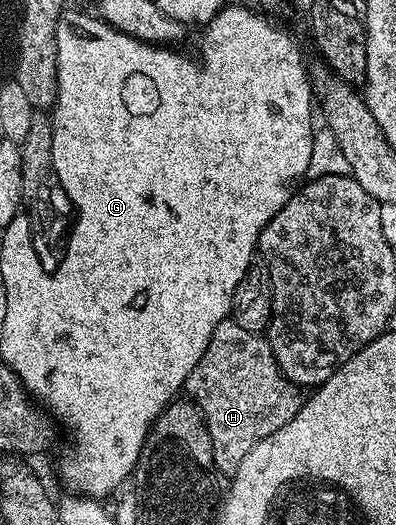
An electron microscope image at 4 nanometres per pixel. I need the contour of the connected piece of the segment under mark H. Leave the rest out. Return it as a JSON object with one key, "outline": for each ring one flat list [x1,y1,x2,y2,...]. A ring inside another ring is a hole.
{"outline":[[231,319,214,327,214,335,210,335,210,343,206,343,202,359,198,359,198,367,190,371,186,393,204,416,212,440,214,463,222,475,236,473,242,459,246,459,262,439,274,435,278,427,286,427,305,403,305,398,300,397,301,386,282,375,267,336,246,331,246,327,238,327]]}

